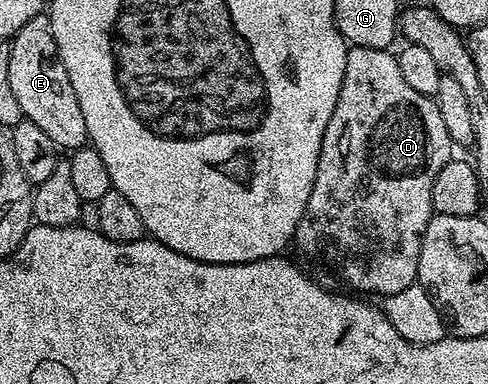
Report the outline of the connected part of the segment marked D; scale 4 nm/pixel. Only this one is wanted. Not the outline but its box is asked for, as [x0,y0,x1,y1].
[295,45,451,299]

